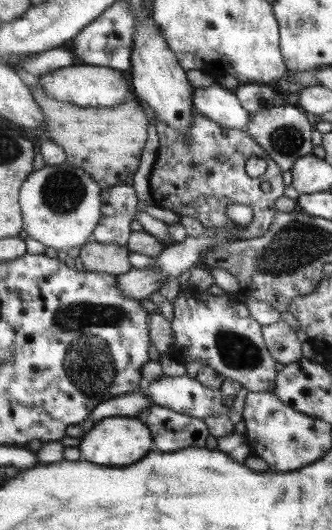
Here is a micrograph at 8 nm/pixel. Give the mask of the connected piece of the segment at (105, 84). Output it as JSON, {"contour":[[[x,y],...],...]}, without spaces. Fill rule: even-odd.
{"contour":[[[77,63],[55,69],[39,76],[40,87],[48,93],[48,97],[64,103],[72,102],[80,107],[112,107],[126,102],[132,94],[124,72],[108,67]]]}

